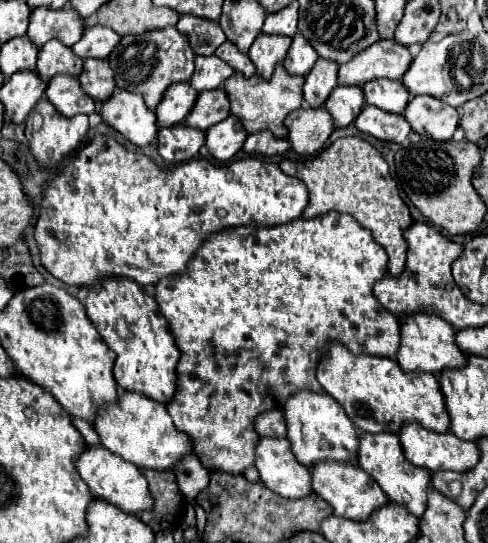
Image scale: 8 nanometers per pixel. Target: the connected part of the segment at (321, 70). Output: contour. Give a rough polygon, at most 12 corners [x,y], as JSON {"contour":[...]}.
{"contour":[[319,57],[305,75],[303,97],[323,107],[337,87],[335,61]]}

